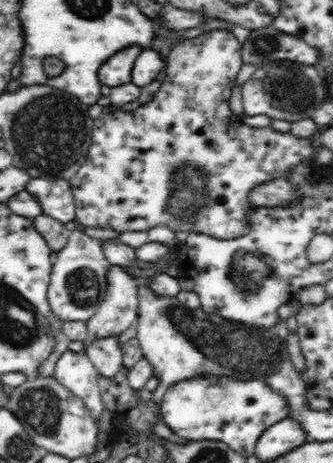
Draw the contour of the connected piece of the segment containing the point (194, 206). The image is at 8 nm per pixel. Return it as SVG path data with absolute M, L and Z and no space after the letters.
M214 29L197 38L186 39L181 44L174 46L168 54L166 61L168 67L166 72L168 74L166 74L166 78L164 78L164 82L162 82L162 86L160 86L160 90L158 90L158 94L154 96L152 102L147 102L146 106L142 106L142 108L138 108L133 112L122 112L121 110L112 113L104 112L101 117L95 120L92 128L92 144L88 148L86 160L69 180L73 190L74 204L76 205L76 225L78 227L102 228L102 226L108 226L108 228L114 228L114 230L118 230L118 233L122 233L126 230L148 230L148 228L164 224L174 232L175 230L182 230L182 232L200 233L222 240L240 238L250 232L250 212L255 208L248 200L250 191L263 182L288 176L292 166L300 164L302 160L306 162L306 158L310 158L314 150L312 150L310 140L300 140L290 131L288 131L288 134L278 134L278 131L274 132L270 126L266 128L248 128L240 122L241 118L238 118L236 114L232 114L232 110L228 106L228 100L230 92L234 88L236 76L238 76L240 67L243 65L241 49L242 46L236 36L227 29Z

